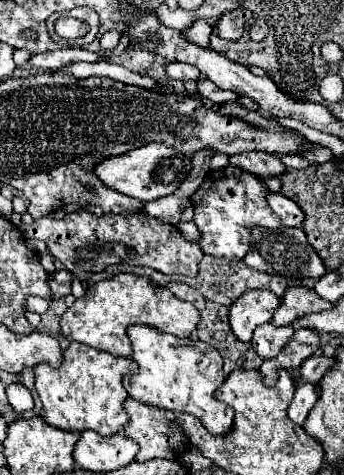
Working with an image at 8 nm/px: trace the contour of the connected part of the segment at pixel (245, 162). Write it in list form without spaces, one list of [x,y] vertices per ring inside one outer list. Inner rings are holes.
[[[258,151],[236,153],[230,157],[230,165],[246,169],[246,171],[260,175],[260,177],[274,177],[274,175],[280,175],[286,171],[286,167],[280,163],[280,159],[276,155],[258,153]]]

